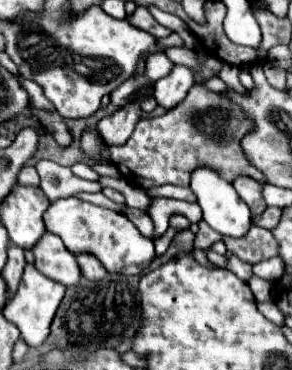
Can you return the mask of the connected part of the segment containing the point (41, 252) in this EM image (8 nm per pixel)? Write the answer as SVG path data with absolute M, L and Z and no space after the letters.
M46 232L32 252L36 258L36 268L50 280L60 282L66 288L76 286L80 282L82 272L78 268L78 260L72 252L66 250L58 236Z

